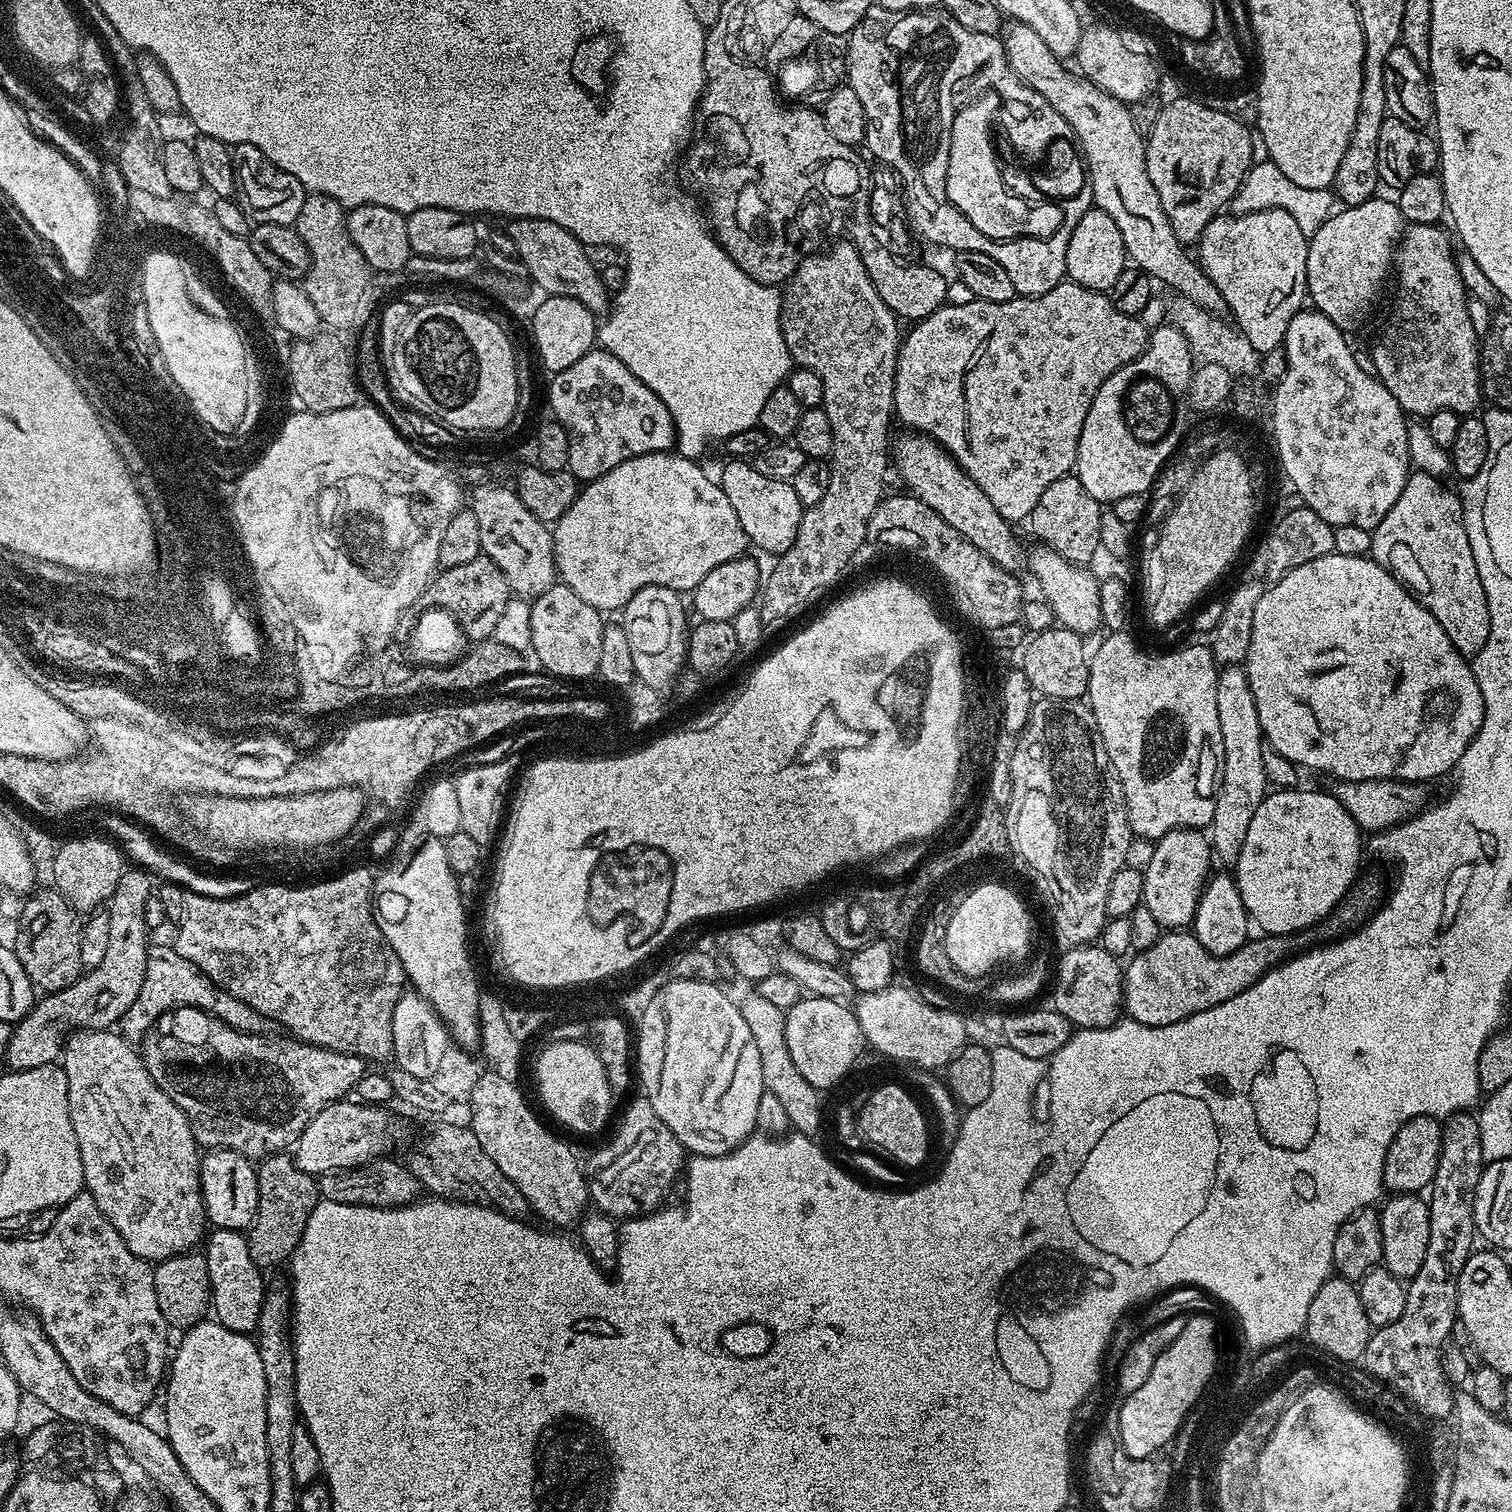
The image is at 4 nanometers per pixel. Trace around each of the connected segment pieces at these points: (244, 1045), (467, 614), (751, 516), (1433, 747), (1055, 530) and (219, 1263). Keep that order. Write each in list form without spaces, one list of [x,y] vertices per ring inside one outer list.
[[[177,1008],[171,1013],[168,1022],[169,1034],[182,1047],[188,1048],[184,1052],[186,1059],[195,1058],[196,1052],[192,1048],[201,1048],[208,1052],[212,1060],[190,1061],[185,1076],[180,1072],[170,1073],[168,1081],[163,1081],[162,1084],[165,1094],[188,1115],[197,1145],[208,1150],[229,1148],[247,1156],[253,1162],[291,1149],[302,1130],[306,1130],[308,1123],[326,1105],[345,1099],[370,1070],[369,1061],[362,1056],[335,1052],[329,1048],[320,1048],[316,1044],[305,1044],[299,1038],[268,1041],[267,1035],[234,1030],[229,1024],[223,1024],[219,1018],[209,1016],[200,1008]]]
[[[481,554],[474,558],[474,562],[462,562],[462,566],[444,568],[430,585],[433,589],[433,600],[452,608],[464,620],[469,641],[479,642],[495,637],[498,618],[502,618],[502,610],[506,610],[510,599],[510,589],[506,574],[498,570],[494,561]]]
[[[732,458],[718,475],[720,489],[730,498],[730,506],[734,506],[734,514],[738,514],[738,522],[742,522],[742,530],[748,535],[749,545],[764,552],[779,554],[794,546],[794,538],[798,538],[798,526],[804,517],[804,507],[798,502],[798,494],[794,494],[794,486],[786,480],[770,478],[759,472],[755,463],[747,464],[747,459]]]
[[[1334,551],[1290,570],[1290,574],[1281,580],[1269,583],[1258,598],[1258,606],[1254,606],[1254,630],[1250,630],[1246,671],[1250,690],[1254,694],[1254,706],[1258,706],[1258,718],[1266,744],[1301,769],[1313,768],[1316,772],[1337,776],[1335,779],[1340,782],[1429,782],[1428,780],[1436,780],[1439,776],[1447,777],[1455,769],[1458,758],[1462,758],[1466,746],[1470,746],[1474,734],[1478,734],[1484,721],[1482,690],[1478,690],[1471,663],[1456,649],[1454,642],[1446,638],[1446,630],[1438,626],[1438,618],[1423,608],[1420,601],[1391,572],[1387,572],[1381,564],[1368,556],[1347,556]]]
[[[1069,474],[1058,478],[1058,482],[1050,482],[1042,498],[1038,498],[1038,506],[1034,506],[1030,517],[1030,525],[1036,531],[1036,536],[1045,548],[1052,548],[1062,558],[1066,558],[1071,564],[1081,566],[1091,565],[1096,552],[1101,551],[1098,538],[1098,526],[1100,525],[1100,513],[1102,505],[1100,501],[1090,498],[1086,494],[1086,486],[1075,474]]]
[[[216,1228],[207,1233],[202,1251],[210,1274],[210,1308],[216,1323],[226,1326],[226,1330],[255,1333],[259,1326],[266,1283],[264,1284],[265,1273],[254,1262],[254,1258],[250,1258],[247,1235],[235,1228]]]

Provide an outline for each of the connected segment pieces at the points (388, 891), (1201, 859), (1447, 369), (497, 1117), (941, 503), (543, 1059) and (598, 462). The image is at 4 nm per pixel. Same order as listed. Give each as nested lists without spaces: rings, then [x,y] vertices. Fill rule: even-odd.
[[[424,837],[399,849],[396,857],[391,857],[392,865],[374,880],[374,915],[386,942],[398,954],[404,967],[407,983],[432,1004],[433,1009],[444,1021],[451,1039],[459,1047],[472,1050],[480,1044],[478,1023],[482,991],[468,957],[468,924],[464,921],[464,904],[457,875],[446,862],[446,846],[438,837]]]
[[[1175,828],[1154,843],[1150,866],[1144,868],[1143,907],[1158,918],[1161,929],[1184,930],[1195,921],[1200,895],[1213,871],[1214,853],[1209,837],[1195,828]]]
[[[1440,224],[1405,227],[1394,261],[1394,280],[1400,283],[1396,313],[1372,348],[1375,375],[1412,418],[1427,418],[1447,408],[1472,414],[1482,403],[1481,341],[1467,313],[1469,294],[1458,274],[1454,247],[1442,229]]]
[[[481,1071],[472,1090],[472,1132],[482,1142],[482,1150],[494,1158],[498,1170],[522,1190],[529,1209],[560,1230],[579,1225],[589,1211],[590,1197],[585,1169],[580,1169],[572,1148],[559,1140],[528,1105],[512,1080],[500,1072]]]
[[[901,431],[901,436],[891,441],[890,456],[894,468],[900,471],[902,479],[908,483],[907,491],[917,496],[930,510],[934,510],[949,524],[958,530],[986,558],[990,558],[1006,571],[1016,574],[1022,568],[1022,552],[1020,556],[1020,540],[1016,537],[1013,525],[998,510],[994,510],[994,502],[982,494],[980,487],[960,469],[960,463],[935,440],[924,436],[921,432]]]
[[[553,1039],[552,1044],[548,1044],[540,1052],[540,1057],[536,1060],[536,1092],[540,1095],[540,1100],[544,1103],[544,1108],[557,1120],[560,1124],[565,1124],[572,1132],[600,1132],[608,1124],[608,1119],[612,1116],[612,1099],[614,1093],[610,1082],[606,1078],[606,1066],[602,1066],[602,1058],[598,1058],[598,1054],[593,1050],[591,1044],[583,1040],[558,1040]]]
[[[593,347],[591,352],[582,354],[574,366],[555,373],[551,377],[552,385],[548,388],[548,404],[552,407],[554,420],[565,428],[569,436],[569,460],[567,471],[577,481],[597,480],[602,474],[614,470],[622,462],[635,456],[645,456],[651,452],[672,452],[676,443],[676,427],[670,418],[670,410],[614,354],[603,348]]]

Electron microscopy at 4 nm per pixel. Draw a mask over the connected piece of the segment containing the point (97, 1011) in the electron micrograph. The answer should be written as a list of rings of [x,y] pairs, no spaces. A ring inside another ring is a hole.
[[[125,867],[122,878],[118,878],[118,886],[114,886],[114,894],[106,902],[110,939],[102,962],[87,969],[65,989],[41,995],[29,1012],[14,1024],[6,1054],[2,1057],[11,1071],[34,1070],[55,1061],[61,1055],[66,1037],[73,1030],[108,1030],[123,1021],[126,1010],[130,1010],[134,998],[138,998],[138,990],[142,990],[142,982],[146,978],[150,929],[144,917],[146,900],[154,895],[152,884],[153,877],[144,869]]]

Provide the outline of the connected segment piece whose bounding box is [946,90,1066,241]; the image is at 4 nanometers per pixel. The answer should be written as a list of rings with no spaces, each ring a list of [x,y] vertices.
[[[992,90],[969,99],[968,103],[957,112],[954,118],[954,126],[950,130],[950,162],[946,174],[948,201],[972,223],[974,230],[986,234],[986,238],[1020,241],[1023,236],[1029,236],[1030,238],[1045,240],[1046,237],[1054,235],[1066,223],[1066,216],[1064,216],[1063,210],[1059,208],[1059,203],[1044,202],[1048,204],[1040,204],[1041,202],[1026,201],[1010,192],[1007,185],[1004,184],[1002,171],[1000,172],[999,166],[996,165],[996,148],[992,145],[992,118],[994,122],[997,112],[998,96]]]

